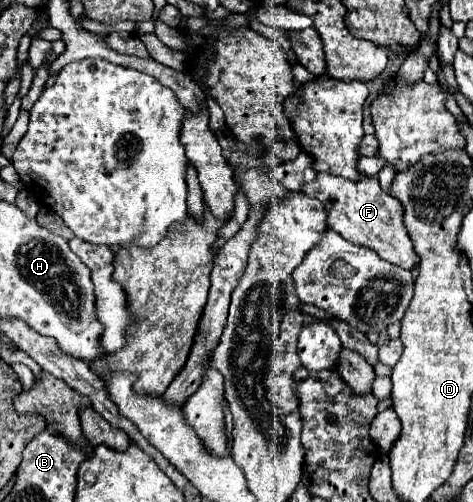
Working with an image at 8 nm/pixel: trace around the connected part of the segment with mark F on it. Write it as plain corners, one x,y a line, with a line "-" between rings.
319,172
317,178
305,186
301,186
301,190
307,196
317,198
325,206
327,226
331,230
339,232
341,236
345,236
345,240
349,240
353,244
369,246
383,260
409,268
409,270
413,270
419,264
419,256
415,254
411,238
403,224
401,202
397,198
393,198
391,194
383,192
379,186
379,180
375,176
361,174
359,180
347,180
343,176

